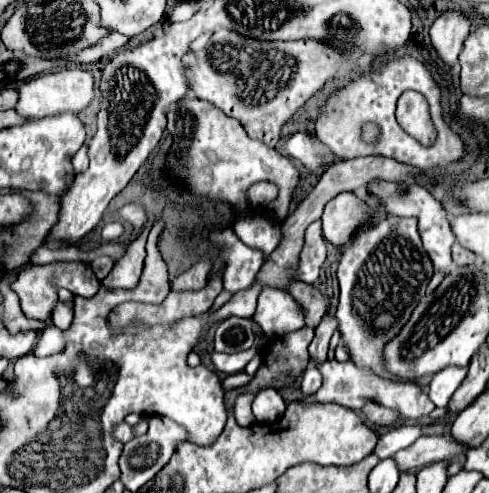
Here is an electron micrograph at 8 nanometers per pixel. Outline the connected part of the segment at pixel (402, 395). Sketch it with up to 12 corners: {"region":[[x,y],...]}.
{"region":[[351,361],[317,367],[323,385],[299,403],[337,403],[359,411],[375,399],[407,419],[435,405],[411,383],[381,379]]}

